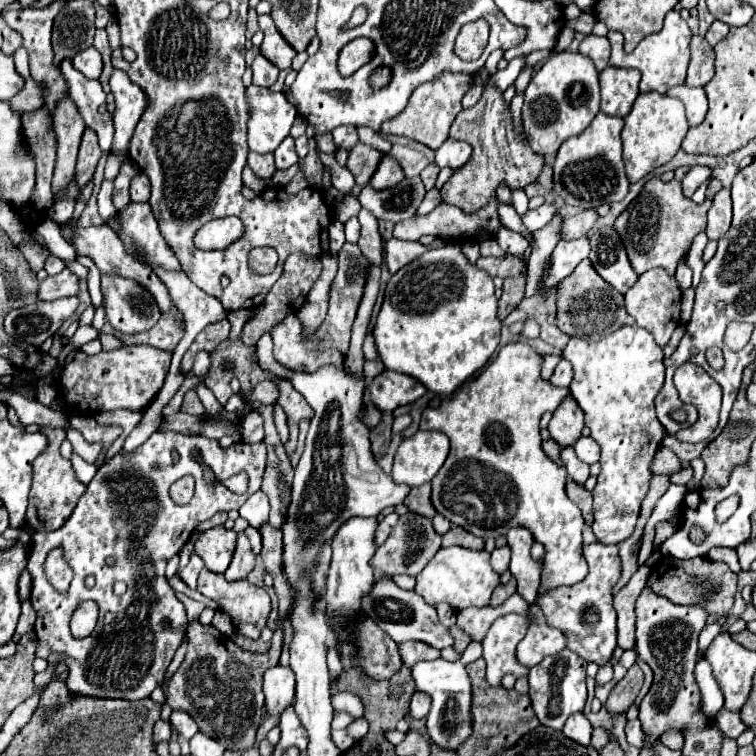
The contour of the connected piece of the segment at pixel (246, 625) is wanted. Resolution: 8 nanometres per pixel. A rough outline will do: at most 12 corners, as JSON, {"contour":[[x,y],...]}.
{"contour":[[203,568],[197,590],[219,604],[237,634],[257,640],[271,600],[249,580]]}

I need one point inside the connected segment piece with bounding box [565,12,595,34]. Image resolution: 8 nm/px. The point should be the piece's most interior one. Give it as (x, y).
(584, 23)

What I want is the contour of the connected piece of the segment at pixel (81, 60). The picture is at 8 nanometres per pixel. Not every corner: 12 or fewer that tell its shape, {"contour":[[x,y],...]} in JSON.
{"contour":[[89,46],[73,56],[73,66],[87,78],[103,70],[99,50]]}

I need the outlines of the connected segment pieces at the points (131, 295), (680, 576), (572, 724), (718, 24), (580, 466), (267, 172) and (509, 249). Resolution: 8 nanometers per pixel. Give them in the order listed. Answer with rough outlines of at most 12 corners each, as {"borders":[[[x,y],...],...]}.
{"borders":[[[101,274],[107,320],[145,332],[161,318],[153,296],[129,278]],[[663,556],[647,586],[727,618],[737,574],[725,562]],[[583,714],[565,722],[563,734],[577,744],[591,744],[593,726]],[[715,20],[705,38],[711,46],[727,36],[729,26]],[[571,446],[561,448],[569,478],[585,484],[589,464],[581,462]],[[249,152],[249,168],[263,180],[275,174],[273,154]],[[503,226],[497,242],[507,254],[522,255],[529,247],[523,236]]]}

